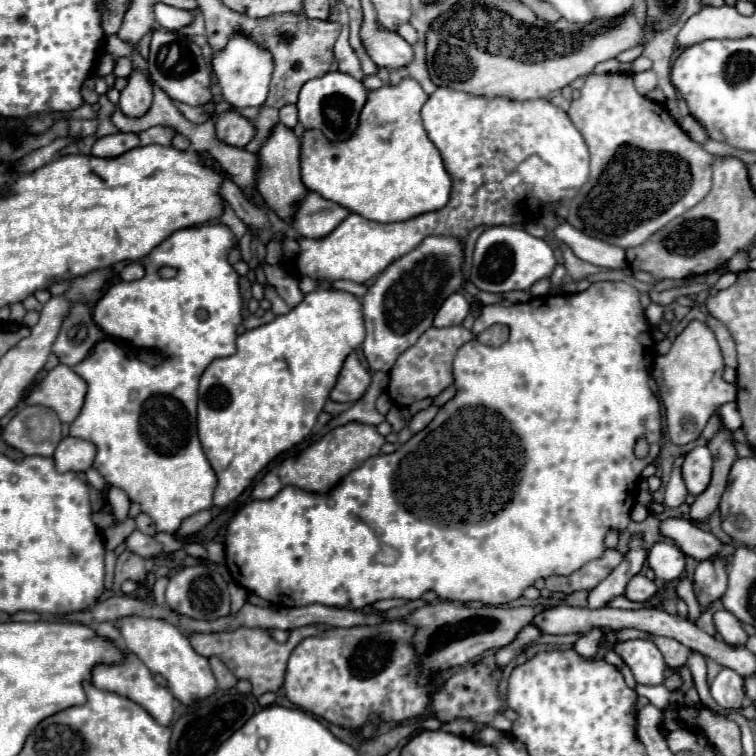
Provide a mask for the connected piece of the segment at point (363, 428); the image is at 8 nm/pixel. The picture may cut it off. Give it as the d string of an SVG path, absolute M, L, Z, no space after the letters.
M350 422L338 428L332 428L328 434L324 434L318 442L310 444L306 450L302 450L296 456L286 458L280 464L278 476L282 484L292 484L310 492L328 492L342 476L352 472L354 468L362 466L370 456L380 454L380 448L384 444L384 436L378 434L376 426L370 424L360 424L360 422Z

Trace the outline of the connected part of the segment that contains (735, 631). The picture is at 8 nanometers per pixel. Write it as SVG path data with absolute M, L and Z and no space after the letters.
M728 610L714 612L714 626L716 626L716 632L722 636L722 640L730 646L744 646L748 640L746 632L740 626L740 620Z

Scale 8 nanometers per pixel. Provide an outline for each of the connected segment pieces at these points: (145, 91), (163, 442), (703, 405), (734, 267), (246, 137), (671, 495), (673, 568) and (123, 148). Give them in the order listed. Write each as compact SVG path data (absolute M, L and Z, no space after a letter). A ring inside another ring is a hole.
M134 66L134 70L128 76L128 84L120 92L118 108L126 116L142 116L152 104L152 82L150 78Z
M202 224L178 230L142 260L146 268L144 278L134 282L118 280L96 302L94 320L106 330L106 336L136 338L138 348L158 348L168 358L164 364L148 366L137 357L129 360L114 340L106 338L92 348L84 362L74 366L74 372L88 384L88 392L80 416L70 426L70 436L96 444L98 454L94 468L110 486L126 490L130 500L138 502L142 506L140 510L156 522L158 532L174 534L184 518L212 508L216 474L204 456L196 434L196 402L198 382L204 368L214 358L232 356L236 352L236 330L242 324L242 298L238 272L228 262L228 252L234 246L236 238L226 224ZM162 266L176 268L176 276L170 280L160 278L158 270Z
M692 320L674 340L666 356L658 356L652 376L658 382L658 394L666 406L668 434L674 444L688 444L696 440L710 416L726 402L736 398L736 386L724 382L724 360L714 332L706 322Z
M738 250L730 260L728 260L728 270L730 272L742 272L748 268L748 260L744 258L744 250Z
M226 112L216 118L216 136L220 142L228 146L242 148L254 136L254 126L250 120L242 118L238 112Z
M680 456L676 460L676 466L672 470L672 476L670 476L670 482L668 482L668 488L666 488L666 500L664 504L670 506L670 508L676 508L680 504L684 504L686 496L688 496L688 490L684 486L684 480L682 480L682 474L680 474L680 466L682 466L682 460L684 456Z
M658 542L648 552L648 564L654 570L656 578L662 578L666 582L680 578L686 566L686 556L682 550L672 542Z
M118 132L118 134L112 134L112 136L104 136L104 138L98 138L96 144L92 146L92 156L98 156L98 158L116 158L132 148L140 146L140 138L138 134L124 134L124 132Z

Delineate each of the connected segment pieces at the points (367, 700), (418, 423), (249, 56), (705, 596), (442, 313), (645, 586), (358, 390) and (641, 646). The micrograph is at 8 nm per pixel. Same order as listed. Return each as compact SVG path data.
M394 620L378 626L330 628L322 634L324 636L302 640L288 660L286 680L282 688L294 706L348 730L364 726L364 722L368 722L368 714L376 714L380 722L402 724L404 720L420 718L426 712L434 684L432 680L426 686L418 686L416 682L416 670L420 670L420 664L416 662L416 650L412 650L412 634L416 634L416 626Z
M430 404L430 406L424 408L424 410L420 410L420 412L410 420L410 424L408 424L410 432L416 434L416 432L420 432L422 428L426 428L426 426L430 424L430 420L436 416L436 412L438 412L438 406L434 406L434 404Z
M234 34L224 48L212 54L212 76L216 78L218 88L222 88L222 98L238 108L262 106L266 102L272 70L272 52L252 42L252 38L248 38L246 34Z
M724 558L698 564L694 572L694 594L702 610L710 610L710 606L726 592L726 570L728 564Z
M450 294L444 304L440 306L440 310L436 312L434 318L434 326L436 328L446 328L446 326L456 326L462 324L462 320L468 316L470 306L466 302L466 298L462 294Z
M636 574L636 576L628 582L626 592L624 592L624 596L626 596L628 600L632 600L632 602L646 602L646 600L648 600L650 596L654 596L654 594L656 594L654 582L648 580L648 578L642 576L642 574Z
M352 352L338 374L338 380L330 392L330 400L334 402L356 402L364 396L370 386L370 372L360 364L358 356Z
M626 640L614 646L614 652L630 666L636 682L640 684L662 684L662 654L656 646L646 646L644 640Z

